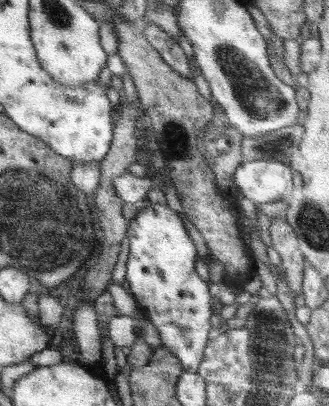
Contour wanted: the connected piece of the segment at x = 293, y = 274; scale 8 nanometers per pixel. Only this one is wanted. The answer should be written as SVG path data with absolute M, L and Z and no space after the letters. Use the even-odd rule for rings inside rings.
M279 217L270 219L268 231L270 231L271 247L275 249L277 255L280 255L287 285L299 294L302 287L302 274L308 261L300 251L298 238L289 222Z

